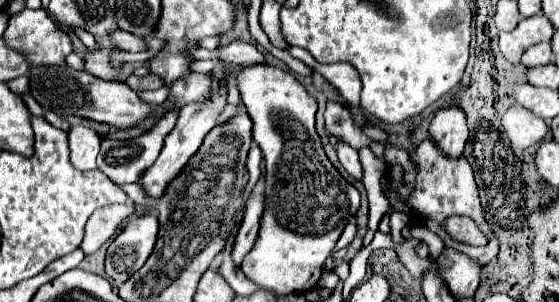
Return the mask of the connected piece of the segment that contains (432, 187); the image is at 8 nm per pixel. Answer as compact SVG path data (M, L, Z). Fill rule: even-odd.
M427 138L417 146L417 150L413 154L413 162L419 168L419 174L417 174L415 190L407 200L407 206L417 214L417 218L415 218L417 224L425 224L429 230L433 230L437 236L441 236L445 246L461 250L461 252L469 254L471 258L477 258L479 262L485 262L485 264L489 260L493 260L497 256L497 252L499 252L499 240L497 240L497 234L493 234L491 226L487 224L487 220L483 216L483 208L481 208L481 202L479 202L479 190L477 190L477 184L475 184L475 178L473 178L471 164L465 160L465 156L449 158L447 154L441 154L439 146L431 138ZM453 214L471 216L477 222L477 226L489 236L489 244L483 246L483 248L469 246L469 244L457 242L455 238L445 234L443 232L443 220L447 220Z

